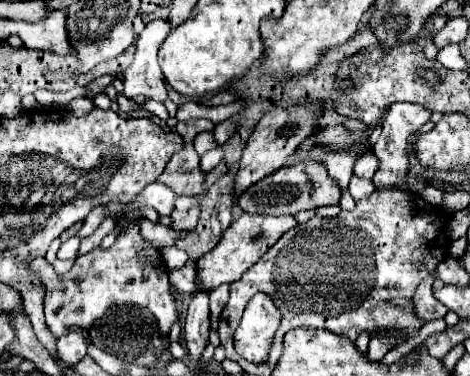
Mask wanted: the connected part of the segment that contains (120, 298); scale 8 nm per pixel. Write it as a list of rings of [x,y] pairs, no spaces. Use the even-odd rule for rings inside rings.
[[[141,217],[131,221],[109,249],[97,247],[85,255],[79,255],[65,275],[57,277],[47,259],[33,259],[27,263],[29,273],[33,273],[45,287],[45,319],[55,337],[67,335],[71,327],[89,331],[93,323],[99,321],[113,305],[131,303],[147,307],[157,317],[161,333],[169,333],[171,325],[179,319],[175,301],[169,293],[169,275],[163,255],[157,247],[145,241],[137,223],[139,219]]]

